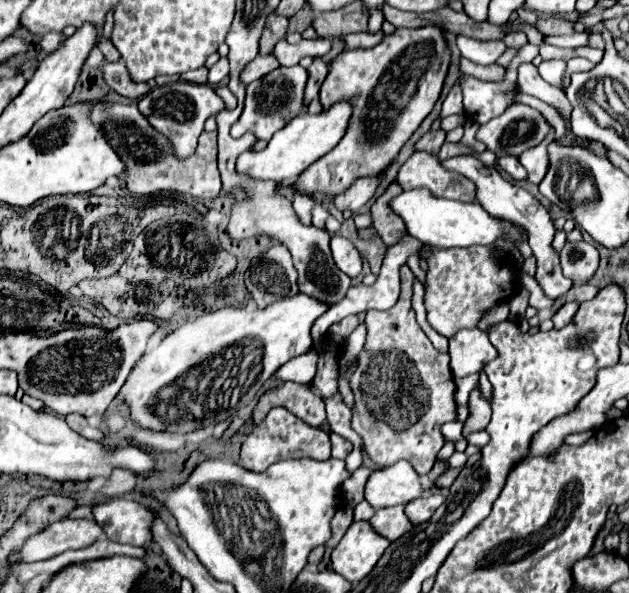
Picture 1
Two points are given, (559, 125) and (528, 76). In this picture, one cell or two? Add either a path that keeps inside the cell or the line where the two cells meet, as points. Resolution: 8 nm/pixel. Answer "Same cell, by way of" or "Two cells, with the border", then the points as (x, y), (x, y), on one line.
Two cells, with the border (519, 90), (522, 93), (537, 97), (538, 99), (541, 99), (547, 104), (550, 104), (564, 119)

